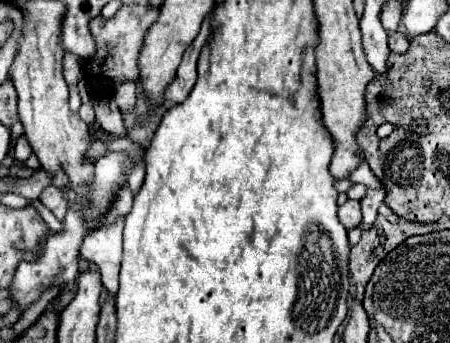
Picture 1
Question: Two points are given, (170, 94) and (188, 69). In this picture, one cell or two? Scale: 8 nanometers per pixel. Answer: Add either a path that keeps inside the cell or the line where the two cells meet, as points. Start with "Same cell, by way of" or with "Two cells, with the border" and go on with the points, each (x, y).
Same cell, by way of (181, 94)

